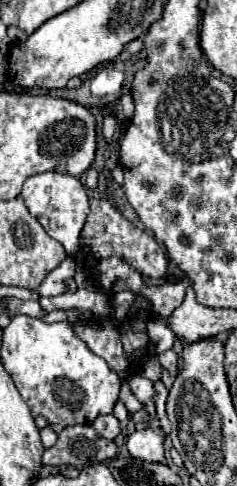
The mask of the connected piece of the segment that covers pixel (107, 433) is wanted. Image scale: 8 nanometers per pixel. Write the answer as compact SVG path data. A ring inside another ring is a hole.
M102 414L98 416L92 426L98 430L98 434L102 438L108 438L108 440L114 440L118 434L120 434L120 422L114 414Z

